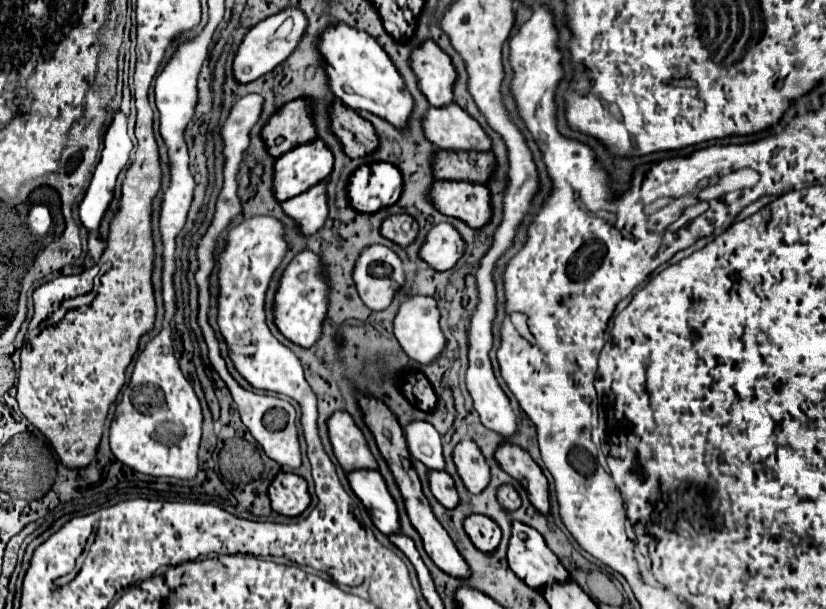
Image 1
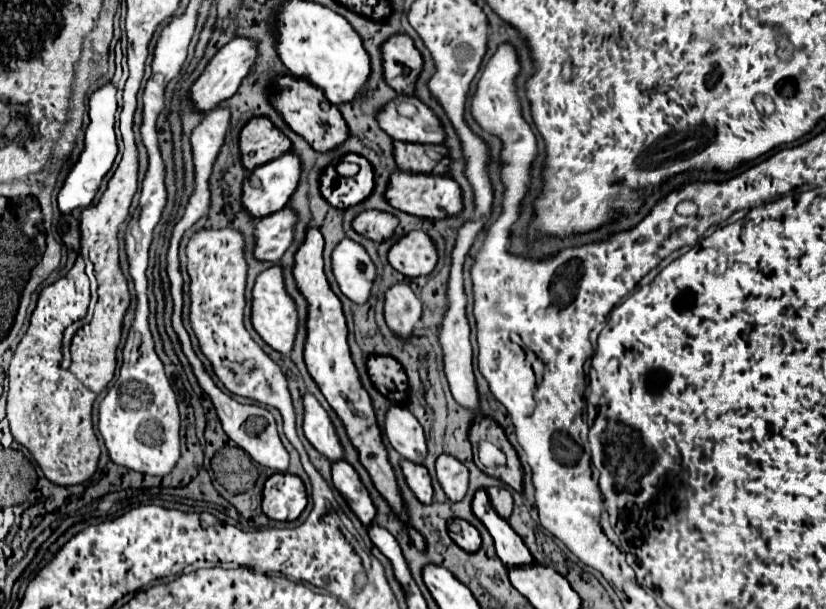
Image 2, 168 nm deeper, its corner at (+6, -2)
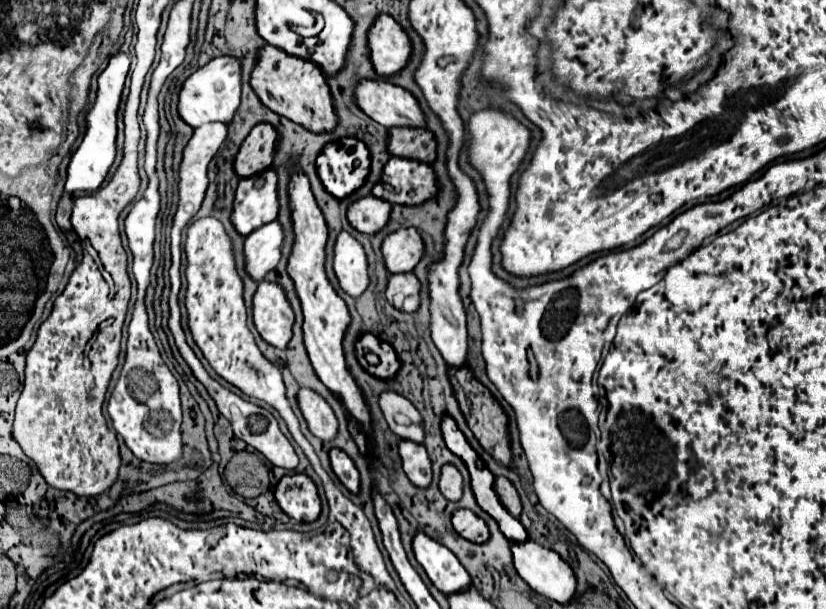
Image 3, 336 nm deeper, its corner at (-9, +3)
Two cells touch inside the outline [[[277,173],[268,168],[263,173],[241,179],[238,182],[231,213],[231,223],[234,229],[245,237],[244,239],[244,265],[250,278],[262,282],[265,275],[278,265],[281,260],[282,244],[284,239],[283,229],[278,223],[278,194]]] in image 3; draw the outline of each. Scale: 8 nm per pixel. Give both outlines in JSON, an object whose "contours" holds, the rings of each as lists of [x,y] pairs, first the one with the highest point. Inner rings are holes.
{"contours":[[[[268,168],[247,179],[240,178],[233,197],[231,223],[242,237],[277,220],[279,197],[276,174]]],[[[278,220],[262,225],[244,239],[244,265],[250,278],[262,282],[281,260],[283,229]]]]}

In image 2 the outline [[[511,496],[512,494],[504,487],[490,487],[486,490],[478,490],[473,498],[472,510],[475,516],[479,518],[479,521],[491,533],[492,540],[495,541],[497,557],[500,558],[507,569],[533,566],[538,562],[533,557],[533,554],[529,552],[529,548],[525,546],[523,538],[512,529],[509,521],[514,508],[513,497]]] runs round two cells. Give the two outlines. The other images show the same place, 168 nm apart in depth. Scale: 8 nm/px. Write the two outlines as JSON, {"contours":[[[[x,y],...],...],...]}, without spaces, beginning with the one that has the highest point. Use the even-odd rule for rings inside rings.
{"contours":[[[[490,487],[486,492],[495,512],[509,520],[514,508],[512,494],[504,487]]],[[[478,490],[472,503],[472,510],[479,521],[487,527],[495,541],[497,557],[507,569],[533,566],[538,562],[525,546],[523,538],[511,527],[508,519],[501,518],[491,506],[486,490]]]]}

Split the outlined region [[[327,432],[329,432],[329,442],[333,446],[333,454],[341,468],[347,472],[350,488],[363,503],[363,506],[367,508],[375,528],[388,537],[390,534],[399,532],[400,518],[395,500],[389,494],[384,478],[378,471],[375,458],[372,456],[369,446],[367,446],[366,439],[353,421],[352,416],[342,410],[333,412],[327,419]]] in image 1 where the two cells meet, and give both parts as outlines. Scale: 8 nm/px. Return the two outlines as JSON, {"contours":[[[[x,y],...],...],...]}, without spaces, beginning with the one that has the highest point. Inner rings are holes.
{"contours":[[[[333,412],[327,419],[327,432],[333,454],[345,472],[360,468],[378,470],[365,437],[348,412]]],[[[360,468],[347,473],[347,480],[355,496],[367,508],[379,532],[389,537],[400,531],[397,505],[378,470]]]]}

